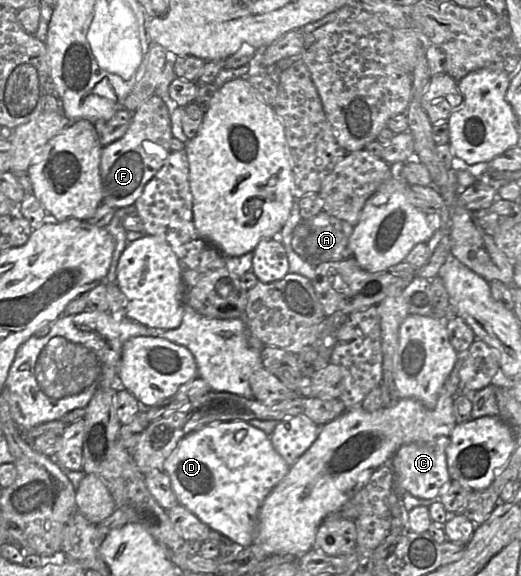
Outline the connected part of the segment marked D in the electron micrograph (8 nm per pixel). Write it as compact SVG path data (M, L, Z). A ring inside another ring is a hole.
M245 421L220 422L205 426L180 440L164 462L179 504L186 507L210 529L241 547L253 544L258 513L265 498L287 475L290 466L275 450L270 437Z

